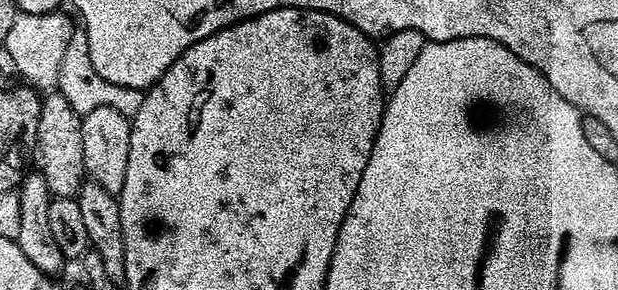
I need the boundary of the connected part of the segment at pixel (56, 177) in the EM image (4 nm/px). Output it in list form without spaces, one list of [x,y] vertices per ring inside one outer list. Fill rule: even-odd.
[[[52,90],[40,101],[38,134],[34,145],[36,152],[35,171],[46,178],[48,192],[54,198],[73,198],[79,193],[86,178],[82,158],[82,116],[66,102],[59,90]]]

